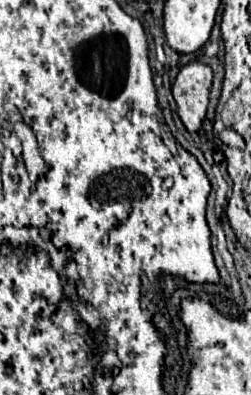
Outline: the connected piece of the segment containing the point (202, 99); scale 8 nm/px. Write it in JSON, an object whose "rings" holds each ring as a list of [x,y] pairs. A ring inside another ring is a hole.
{"rings":[[[190,61],[184,65],[172,85],[178,115],[188,131],[198,131],[206,117],[210,85],[212,69],[200,61]]]}

